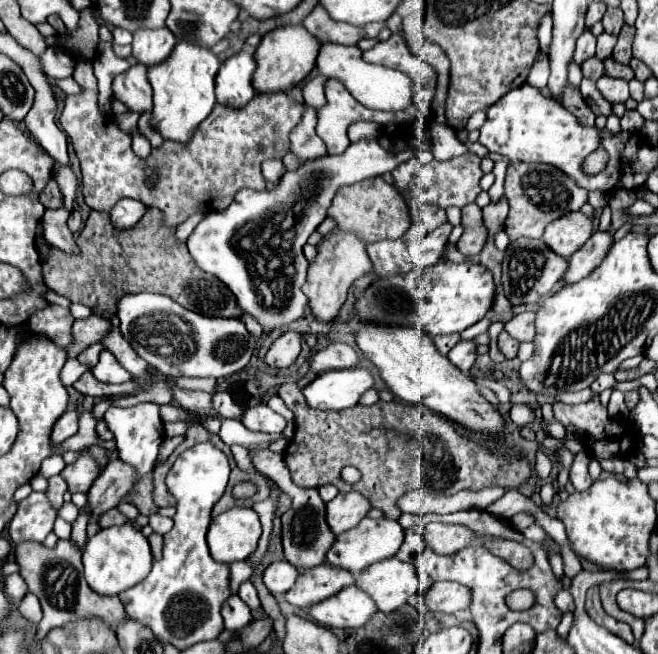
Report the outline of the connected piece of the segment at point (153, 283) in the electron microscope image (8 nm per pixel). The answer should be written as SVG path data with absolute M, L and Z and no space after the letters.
M148 209L134 229L116 231L110 225L108 213L92 211L84 229L76 237L80 253L66 253L58 251L58 247L50 247L50 257L42 265L44 283L72 303L88 305L94 309L94 315L100 317L116 313L118 297L140 291L168 295L186 309L208 317L242 317L242 309L238 307L232 291L222 285L218 277L196 267L186 243L176 237L176 227L166 227L162 219L162 211Z

